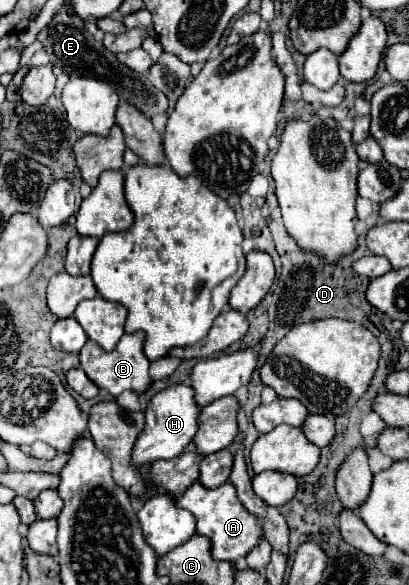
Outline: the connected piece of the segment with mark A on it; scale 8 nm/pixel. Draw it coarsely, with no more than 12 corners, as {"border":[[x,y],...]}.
{"border":[[195,482],[177,504],[197,518],[215,560],[237,562],[265,538],[235,486]]}

